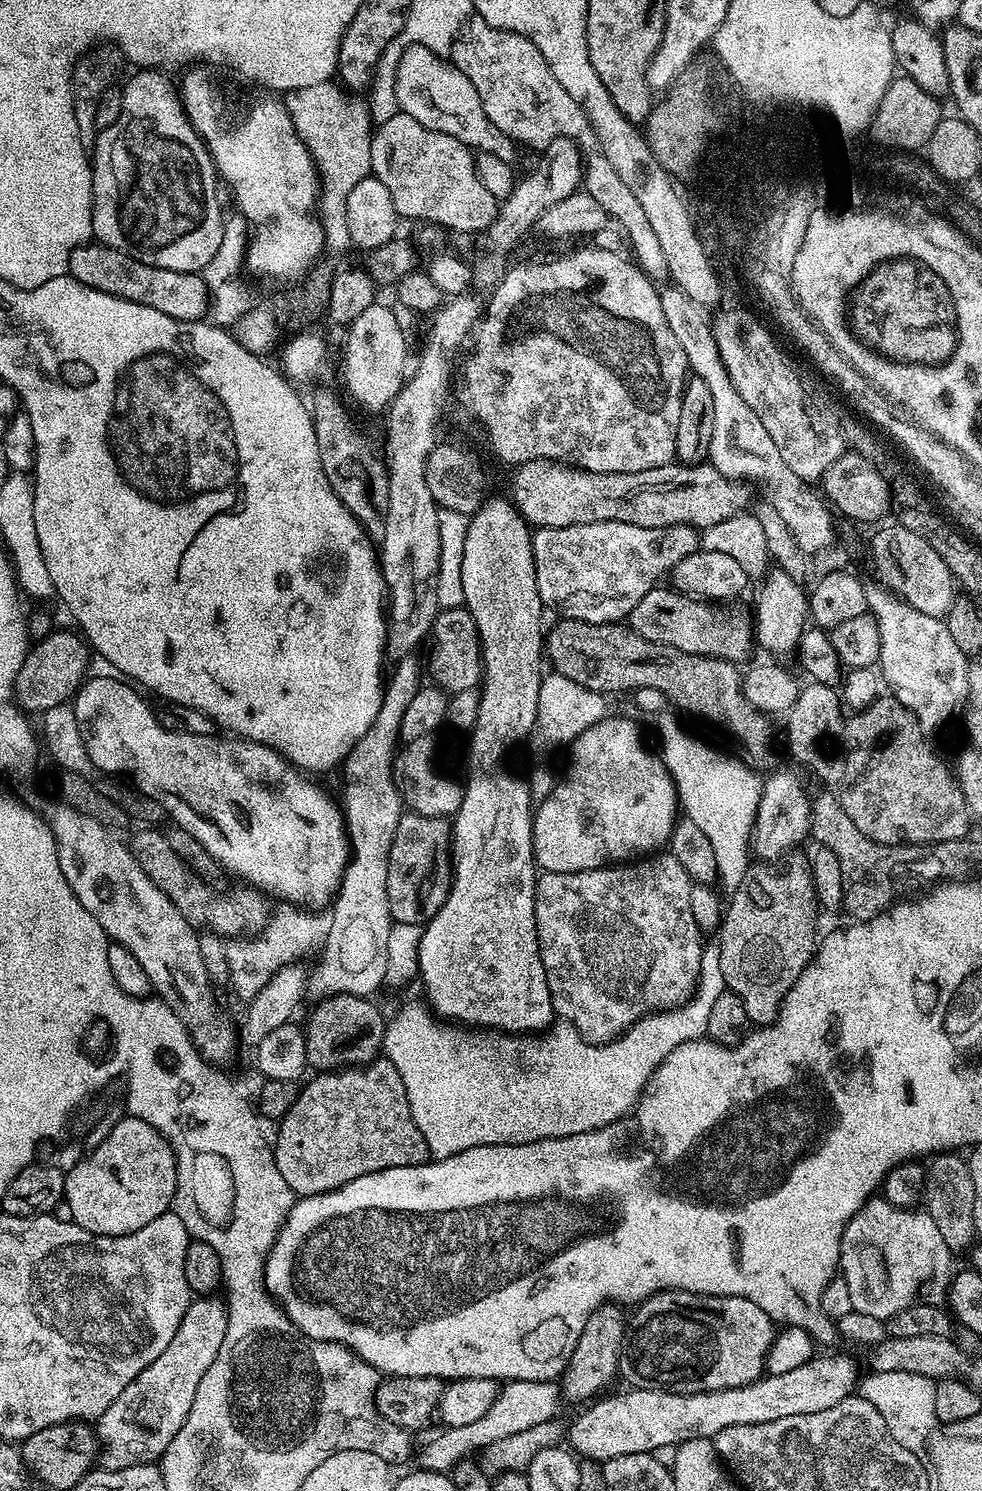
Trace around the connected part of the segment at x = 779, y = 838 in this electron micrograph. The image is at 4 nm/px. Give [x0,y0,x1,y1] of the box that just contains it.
[748,770,813,862]

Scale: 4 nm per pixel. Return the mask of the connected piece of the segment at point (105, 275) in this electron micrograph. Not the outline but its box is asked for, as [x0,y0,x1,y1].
[68,242,210,321]

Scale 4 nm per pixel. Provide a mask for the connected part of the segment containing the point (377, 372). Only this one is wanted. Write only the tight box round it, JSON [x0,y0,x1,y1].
[344,302,408,413]

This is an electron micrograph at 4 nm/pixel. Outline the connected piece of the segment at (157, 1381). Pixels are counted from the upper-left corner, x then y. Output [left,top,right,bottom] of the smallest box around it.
[96,1296,228,1470]

